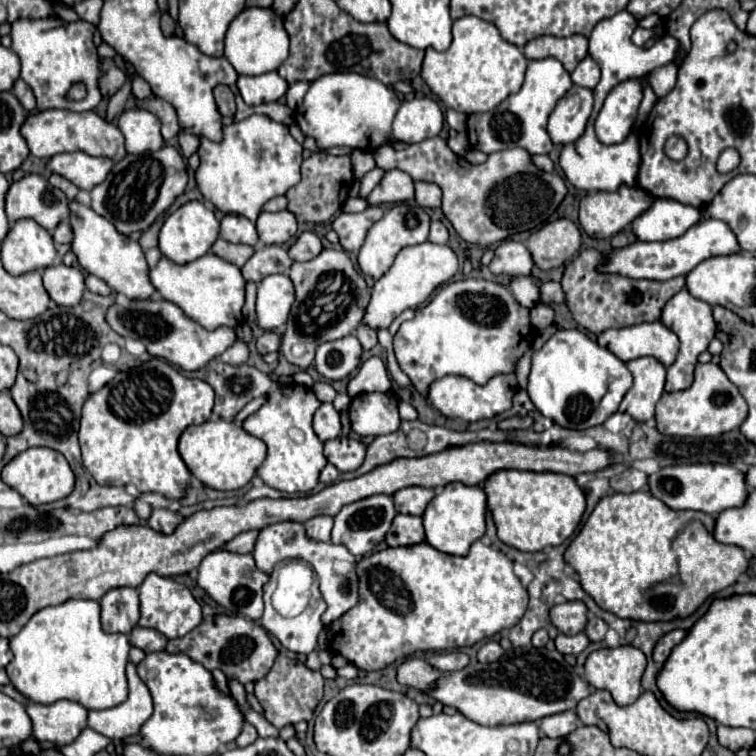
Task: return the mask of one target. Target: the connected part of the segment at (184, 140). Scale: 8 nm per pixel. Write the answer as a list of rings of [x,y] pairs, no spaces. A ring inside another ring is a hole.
[[[181,130],[179,132],[179,146],[181,146],[181,154],[185,156],[185,158],[189,158],[195,150],[197,150],[197,146],[199,146],[199,138],[195,136],[195,134],[191,134],[191,132],[187,132],[187,130]]]

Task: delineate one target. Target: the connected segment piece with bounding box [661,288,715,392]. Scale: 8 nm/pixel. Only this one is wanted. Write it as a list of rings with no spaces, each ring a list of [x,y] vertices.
[[[687,288],[679,290],[679,294],[671,296],[661,312],[661,322],[671,328],[679,340],[681,340],[681,348],[679,348],[679,354],[677,354],[677,360],[667,368],[667,382],[665,382],[665,390],[667,392],[677,392],[677,390],[685,390],[691,386],[693,382],[693,370],[695,370],[695,364],[697,364],[697,356],[701,352],[707,350],[709,342],[713,340],[715,336],[715,320],[713,320],[713,314],[711,314],[711,306],[699,298],[693,298],[689,294]]]

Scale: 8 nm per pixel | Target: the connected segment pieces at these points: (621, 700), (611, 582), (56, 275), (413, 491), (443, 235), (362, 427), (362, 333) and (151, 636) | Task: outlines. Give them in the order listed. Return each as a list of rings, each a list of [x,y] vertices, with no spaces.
[[[619,646],[619,648],[601,648],[589,654],[585,662],[585,680],[599,690],[609,690],[617,706],[633,704],[641,694],[641,674],[645,670],[645,654],[635,650],[635,646]]]
[[[647,490],[607,494],[597,502],[579,534],[571,540],[565,550],[565,562],[579,574],[583,590],[597,602],[597,606],[619,618],[643,622],[683,618],[695,612],[709,596],[731,586],[749,566],[745,552],[739,546],[717,542],[713,530],[707,530],[701,520],[711,520],[713,528],[713,518],[709,514],[695,510],[675,512]]]
[[[53,264],[45,268],[43,286],[49,298],[59,306],[75,306],[85,292],[81,270],[65,264]]]
[[[407,486],[403,490],[397,490],[393,494],[393,502],[397,512],[401,514],[411,514],[411,516],[421,516],[429,500],[435,496],[433,488],[423,488],[423,486]]]
[[[431,222],[431,230],[429,230],[429,240],[435,244],[447,244],[447,228],[441,222]]]
[[[395,390],[359,394],[349,406],[351,428],[359,436],[379,436],[399,430],[399,398]]]
[[[359,326],[357,328],[357,338],[359,338],[363,350],[371,350],[377,344],[377,332],[367,328],[367,326]]]
[[[137,626],[131,632],[131,644],[141,648],[143,652],[151,654],[151,652],[163,650],[165,644],[167,644],[167,638],[163,634],[159,634],[159,630],[155,630],[155,628],[141,628],[141,626]]]

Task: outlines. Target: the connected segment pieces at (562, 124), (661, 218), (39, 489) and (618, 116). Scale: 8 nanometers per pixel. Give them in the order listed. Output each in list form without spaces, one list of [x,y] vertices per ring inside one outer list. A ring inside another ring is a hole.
[[[571,86],[549,114],[547,132],[553,144],[575,142],[587,126],[593,110],[593,90]]]
[[[655,198],[653,206],[635,218],[635,222],[631,222],[631,228],[639,240],[655,242],[681,236],[701,218],[701,210],[695,206],[685,206],[667,198]]]
[[[31,448],[31,450],[25,450],[23,454],[17,454],[11,462],[7,462],[3,466],[1,478],[7,486],[17,490],[25,502],[29,502],[33,506],[55,502],[55,500],[69,496],[73,490],[73,484],[75,484],[75,474],[69,468],[67,460],[63,458],[63,454],[59,454],[51,448]]]
[[[637,78],[619,82],[619,86],[611,90],[611,94],[605,98],[603,110],[595,120],[595,132],[603,144],[617,144],[625,140],[635,122],[641,98],[643,82]]]

